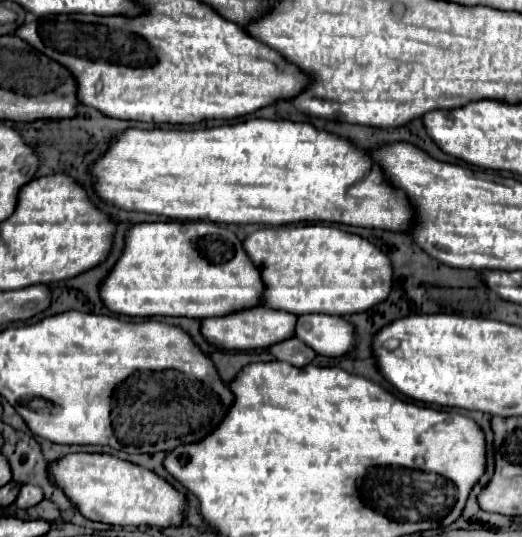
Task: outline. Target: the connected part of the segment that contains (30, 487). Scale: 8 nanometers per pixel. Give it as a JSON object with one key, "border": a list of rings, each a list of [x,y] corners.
{"border":[[[26,484],[26,486],[20,488],[16,506],[18,508],[30,508],[30,506],[36,506],[38,502],[42,502],[42,500],[44,500],[44,494],[40,492],[40,488],[34,486],[34,484]]]}

